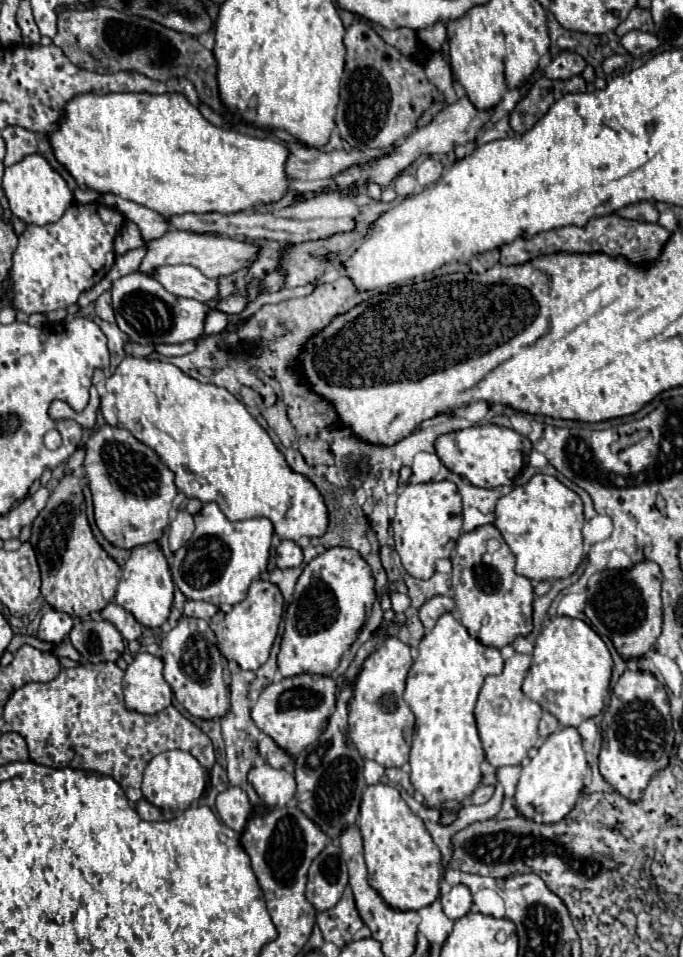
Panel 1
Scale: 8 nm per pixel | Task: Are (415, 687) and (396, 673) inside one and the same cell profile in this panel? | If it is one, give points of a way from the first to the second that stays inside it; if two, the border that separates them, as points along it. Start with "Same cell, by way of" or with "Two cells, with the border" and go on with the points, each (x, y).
Two cells, with the border (408, 766), (411, 741), (413, 740), (415, 730), (415, 716), (408, 703), (404, 700), (404, 692), (408, 672), (413, 666), (414, 656)

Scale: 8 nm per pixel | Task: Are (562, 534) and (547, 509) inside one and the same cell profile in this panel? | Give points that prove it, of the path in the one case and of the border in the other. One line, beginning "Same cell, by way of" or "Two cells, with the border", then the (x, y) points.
Same cell, by way of (555, 523)

